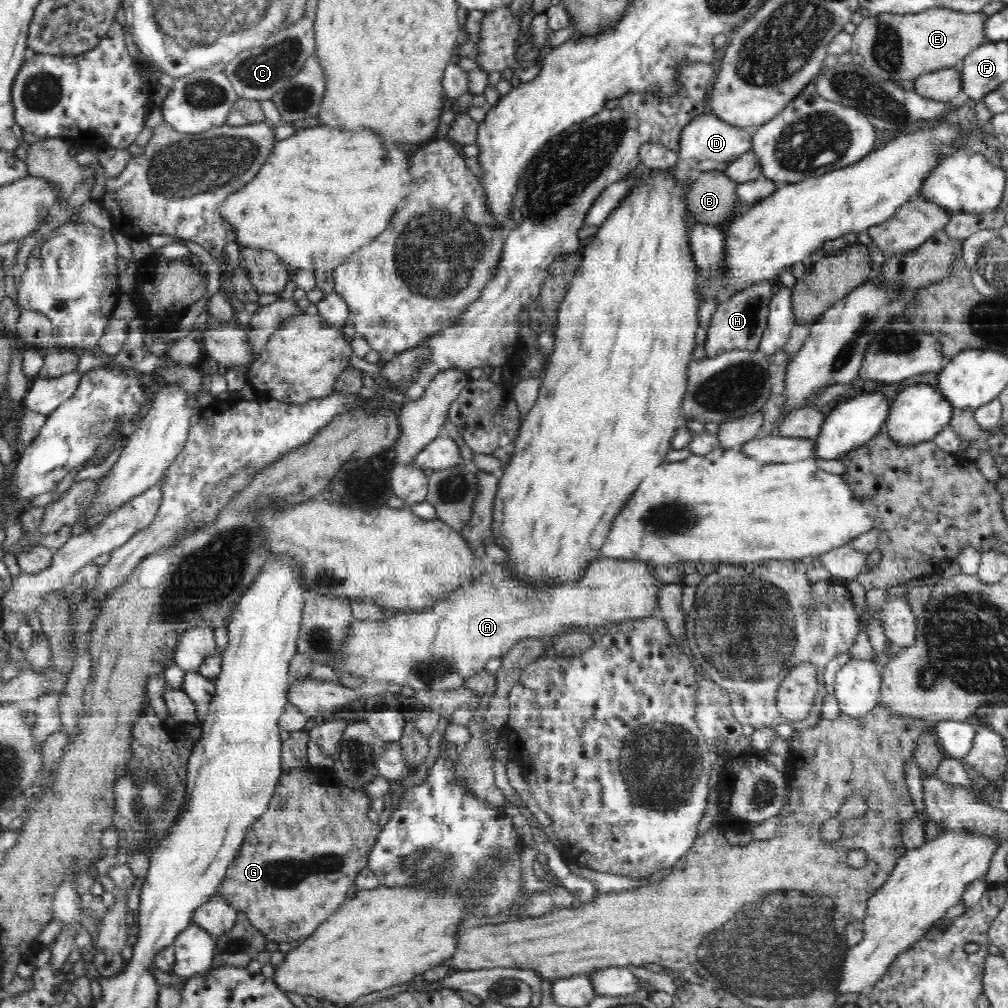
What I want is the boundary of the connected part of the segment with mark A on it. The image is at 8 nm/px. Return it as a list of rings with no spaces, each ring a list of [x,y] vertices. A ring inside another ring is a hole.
[[[596,560],[596,564],[592,564],[592,568],[588,568],[588,572],[584,575],[584,580],[580,580],[580,584],[554,584],[552,588],[524,588],[524,584],[520,584],[518,580],[512,580],[512,576],[508,576],[508,572],[504,572],[504,568],[500,568],[500,564],[495,564],[494,568],[489,568],[480,578],[467,582],[459,590],[448,593],[443,600],[436,605],[420,611],[410,611],[406,614],[398,612],[398,616],[388,618],[388,620],[354,620],[352,622],[351,631],[348,632],[348,640],[344,642],[342,652],[338,654],[338,658],[329,666],[338,672],[344,672],[348,676],[357,676],[368,682],[375,680],[386,680],[386,682],[396,682],[414,691],[417,690],[456,690],[464,687],[466,680],[484,671],[484,666],[490,658],[502,656],[506,654],[512,646],[518,641],[528,638],[554,638],[563,635],[567,629],[597,630],[602,636],[606,632],[616,627],[620,628],[624,623],[634,623],[635,620],[650,619],[652,608],[658,606],[658,586],[661,588],[665,585],[660,583],[656,576],[650,576],[650,567],[646,566],[642,561],[626,561],[626,560]]]

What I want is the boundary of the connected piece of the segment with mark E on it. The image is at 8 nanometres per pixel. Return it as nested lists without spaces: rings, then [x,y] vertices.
[[[929,8],[916,14],[882,13],[870,15],[852,34],[851,54],[862,56],[861,65],[884,81],[916,81],[925,73],[941,68],[959,67],[980,44],[987,41],[984,24],[989,16],[983,12],[958,12],[950,8]]]

